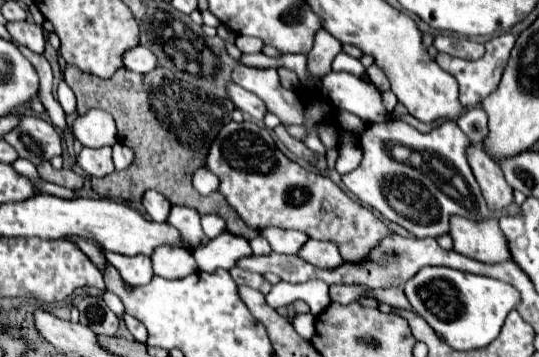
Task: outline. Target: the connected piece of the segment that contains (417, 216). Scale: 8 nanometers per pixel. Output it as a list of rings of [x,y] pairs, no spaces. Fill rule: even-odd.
[[[391,119],[387,123],[373,123],[367,125],[365,133],[359,139],[359,145],[363,149],[363,161],[355,171],[341,177],[343,185],[361,203],[379,211],[385,219],[401,225],[413,237],[423,239],[449,233],[449,217],[453,215],[481,221],[521,213],[521,207],[517,203],[503,211],[493,211],[487,207],[465,157],[465,145],[471,145],[471,141],[453,121],[445,121],[429,133],[419,133],[415,127],[399,119]],[[389,141],[419,151],[423,155],[423,167],[413,169],[407,163],[393,161],[385,149]]]

